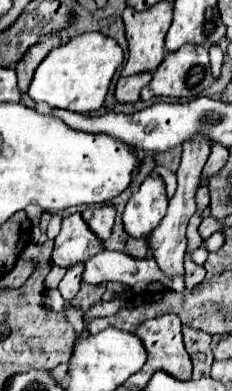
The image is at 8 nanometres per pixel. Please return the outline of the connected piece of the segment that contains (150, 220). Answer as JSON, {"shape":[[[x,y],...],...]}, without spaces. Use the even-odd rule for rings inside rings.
{"shape":[[[147,176],[123,210],[125,232],[133,238],[147,238],[167,210],[165,184],[159,176]]]}

